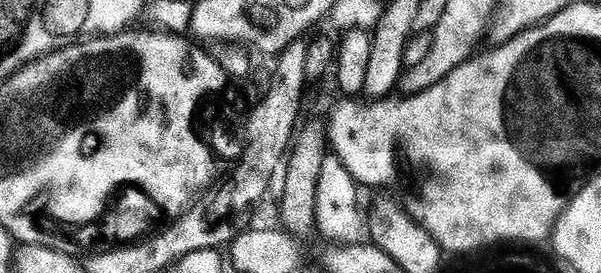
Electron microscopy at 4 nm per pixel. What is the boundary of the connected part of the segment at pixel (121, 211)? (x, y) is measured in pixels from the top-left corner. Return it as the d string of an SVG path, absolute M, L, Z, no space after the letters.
M112 183L112 187L104 191L104 199L100 199L100 211L96 211L92 219L80 219L80 223L63 223L62 231L72 239L80 239L84 247L120 248L163 232L171 226L173 218L156 199L156 195L148 191L148 187L140 187L140 183Z

